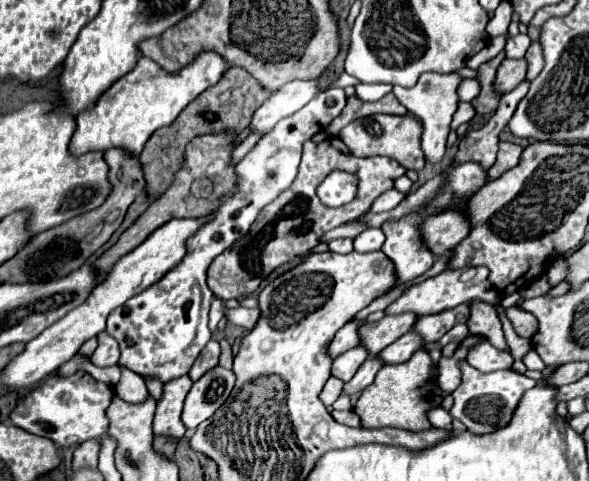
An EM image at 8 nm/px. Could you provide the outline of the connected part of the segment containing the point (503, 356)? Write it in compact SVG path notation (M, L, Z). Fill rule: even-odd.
M477 334L477 342L469 348L467 362L481 370L481 372L495 372L501 368L511 368L513 366L513 356L507 350L495 348L483 334Z

